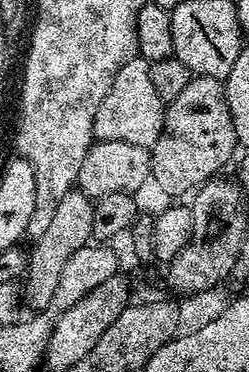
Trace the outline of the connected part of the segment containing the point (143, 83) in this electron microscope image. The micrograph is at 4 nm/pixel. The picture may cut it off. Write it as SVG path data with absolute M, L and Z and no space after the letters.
M135 55L121 70L117 70L117 78L113 78L113 86L109 94L105 94L105 102L97 110L94 122L95 140L105 142L129 142L133 146L150 149L163 129L165 105L157 98L157 89L153 87L153 78L149 78L151 61Z

